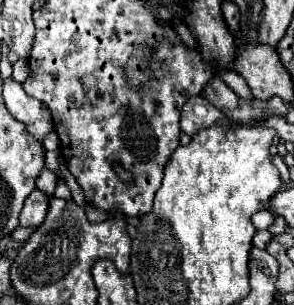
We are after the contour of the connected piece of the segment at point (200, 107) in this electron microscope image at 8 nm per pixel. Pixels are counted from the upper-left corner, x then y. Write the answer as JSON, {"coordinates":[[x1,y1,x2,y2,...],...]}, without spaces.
{"coordinates":[[197,95,193,99,187,99,185,107,181,107,179,127,183,133,195,135,199,129,205,129,221,119,223,119,223,113,215,105,205,101,201,95]]}

